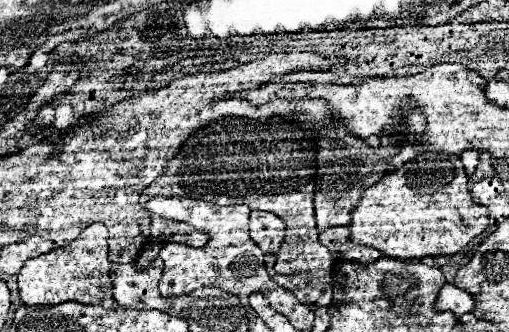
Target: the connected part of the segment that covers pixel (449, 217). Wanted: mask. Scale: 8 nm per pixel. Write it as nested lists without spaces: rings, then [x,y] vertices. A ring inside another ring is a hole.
[[[459,157],[413,159],[383,175],[371,185],[351,211],[351,241],[379,249],[399,261],[427,255],[453,255],[489,225],[487,209],[475,203],[467,191],[467,175]],[[435,167],[435,169],[425,169]]]

